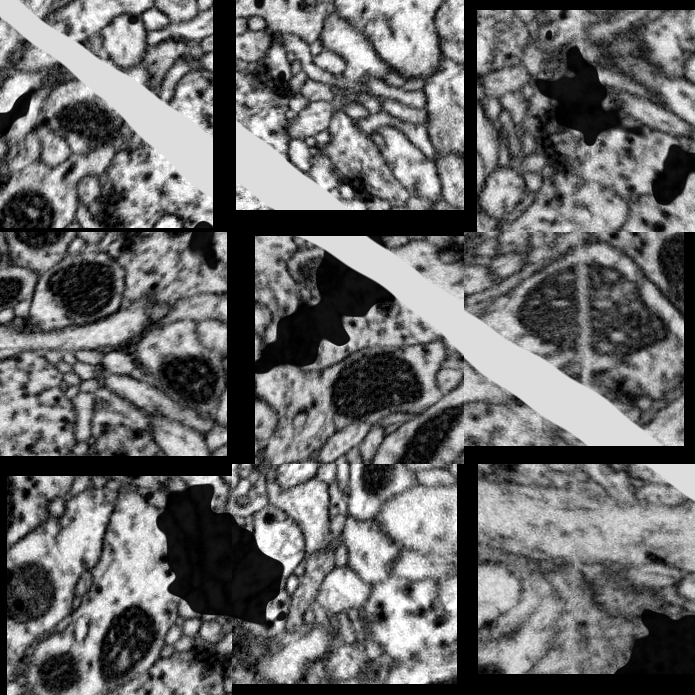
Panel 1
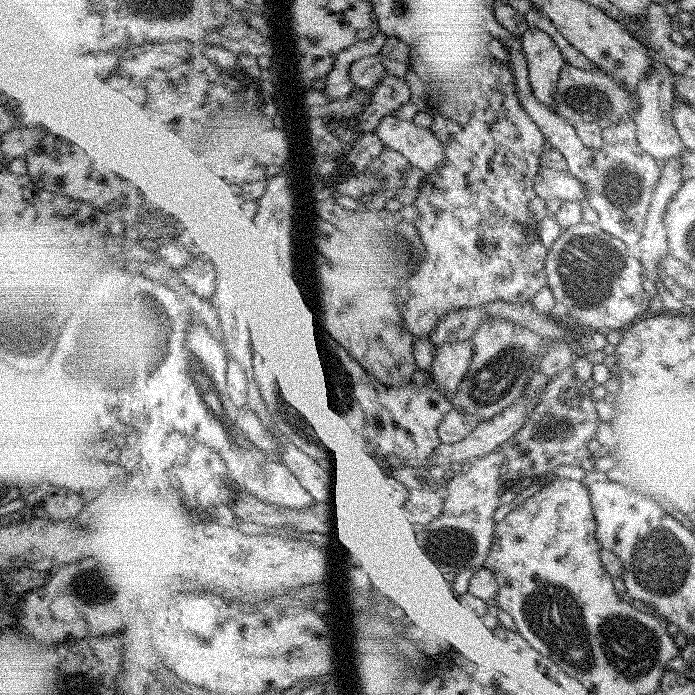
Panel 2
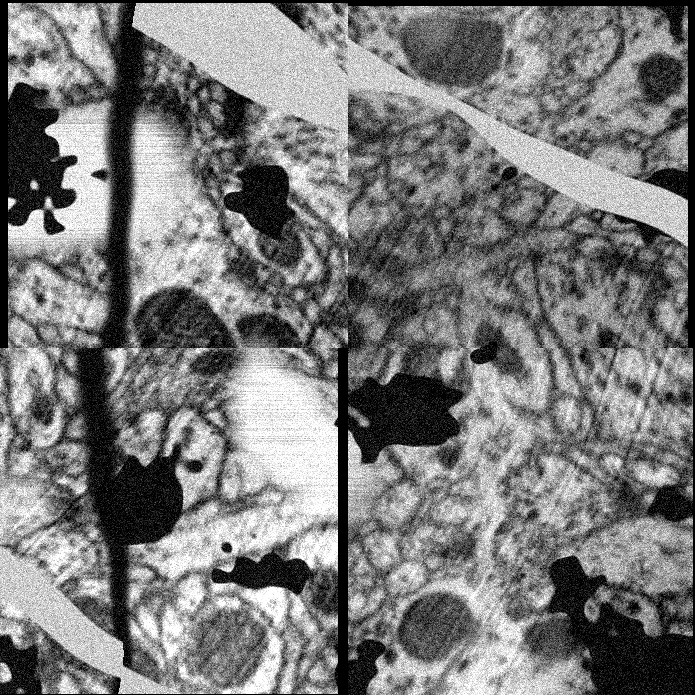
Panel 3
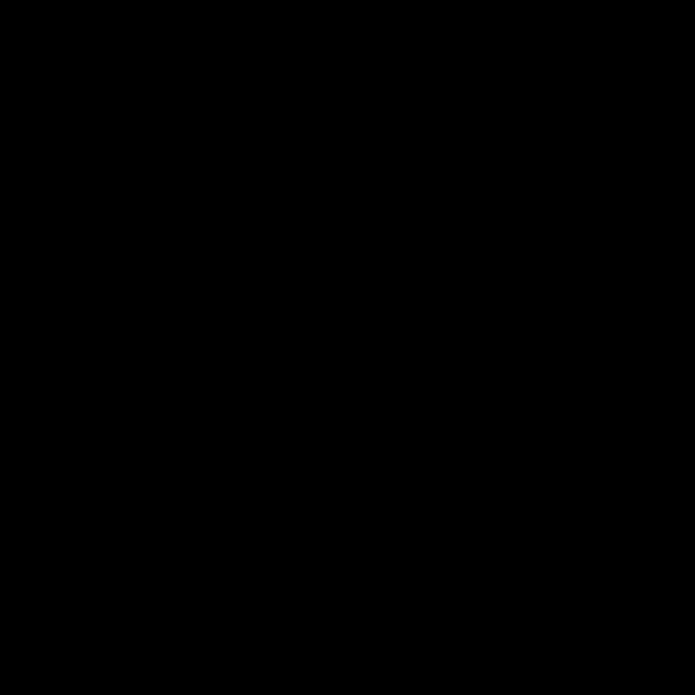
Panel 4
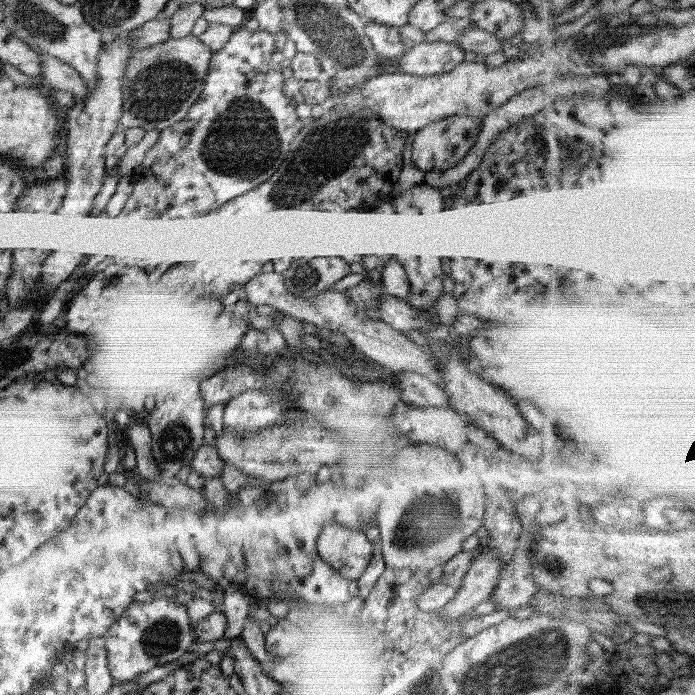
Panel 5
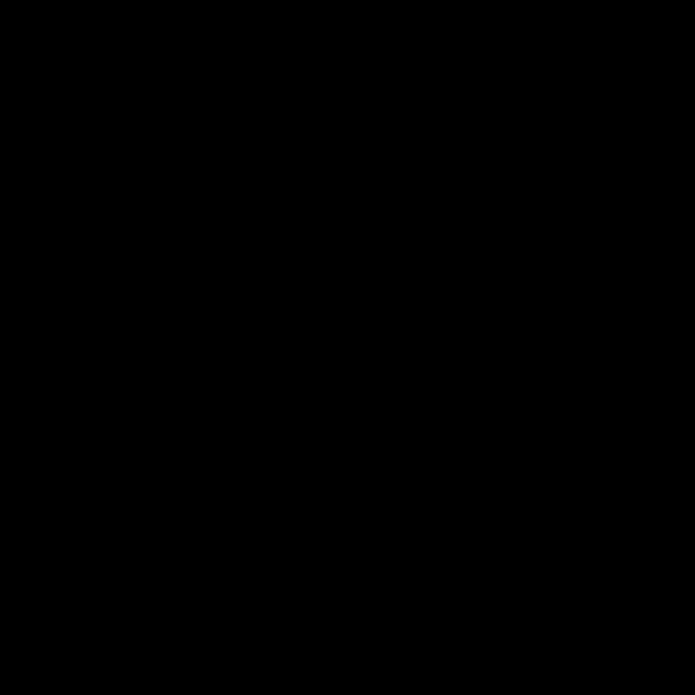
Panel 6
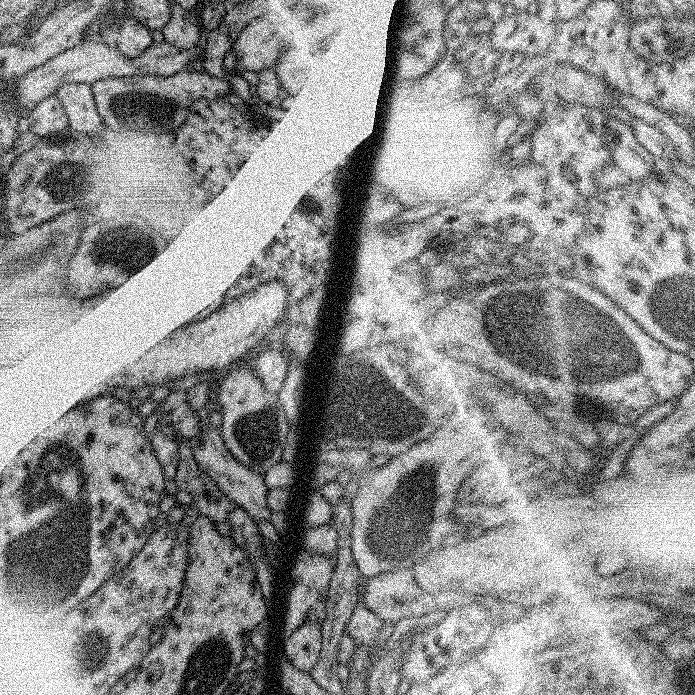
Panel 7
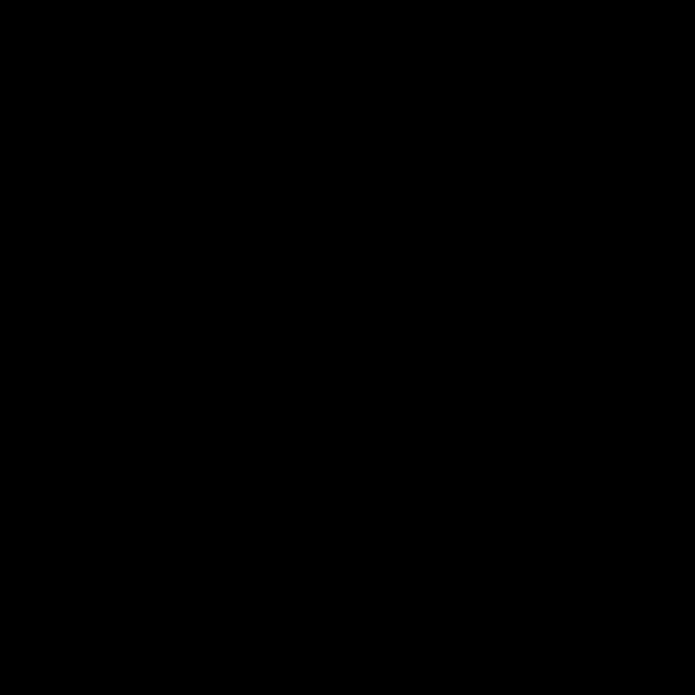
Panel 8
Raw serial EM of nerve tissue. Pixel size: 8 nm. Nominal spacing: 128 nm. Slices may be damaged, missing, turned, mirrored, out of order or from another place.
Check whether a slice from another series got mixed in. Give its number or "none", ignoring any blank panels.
none

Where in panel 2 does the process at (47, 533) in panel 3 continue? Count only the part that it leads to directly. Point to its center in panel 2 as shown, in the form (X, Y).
(389, 165)

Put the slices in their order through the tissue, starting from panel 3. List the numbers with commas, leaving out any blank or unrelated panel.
3, 2, 1, 7, 5

